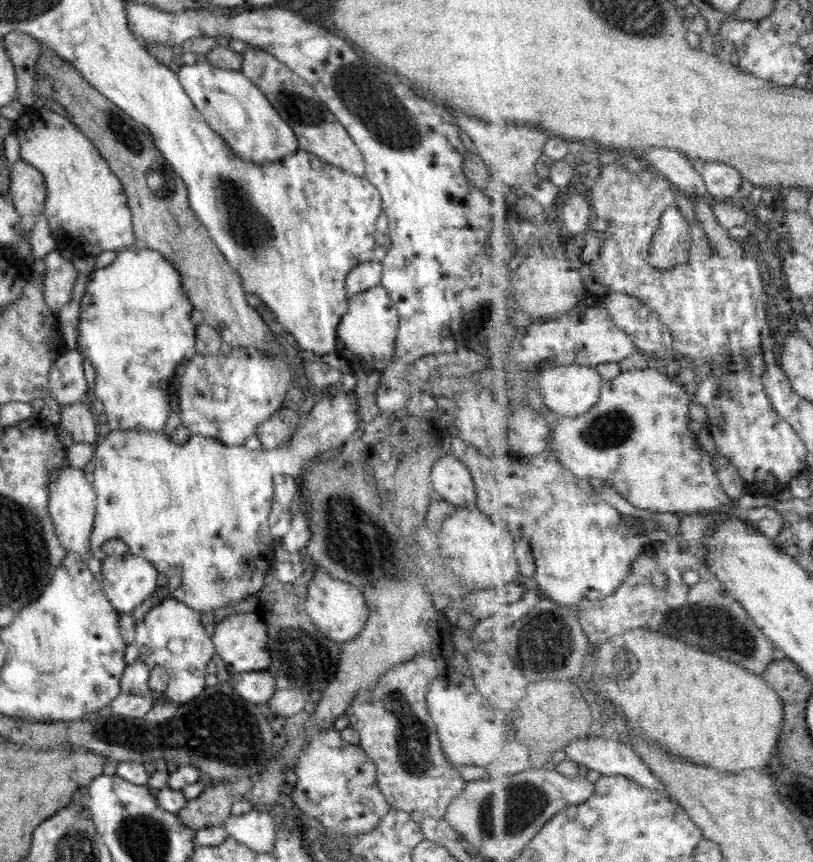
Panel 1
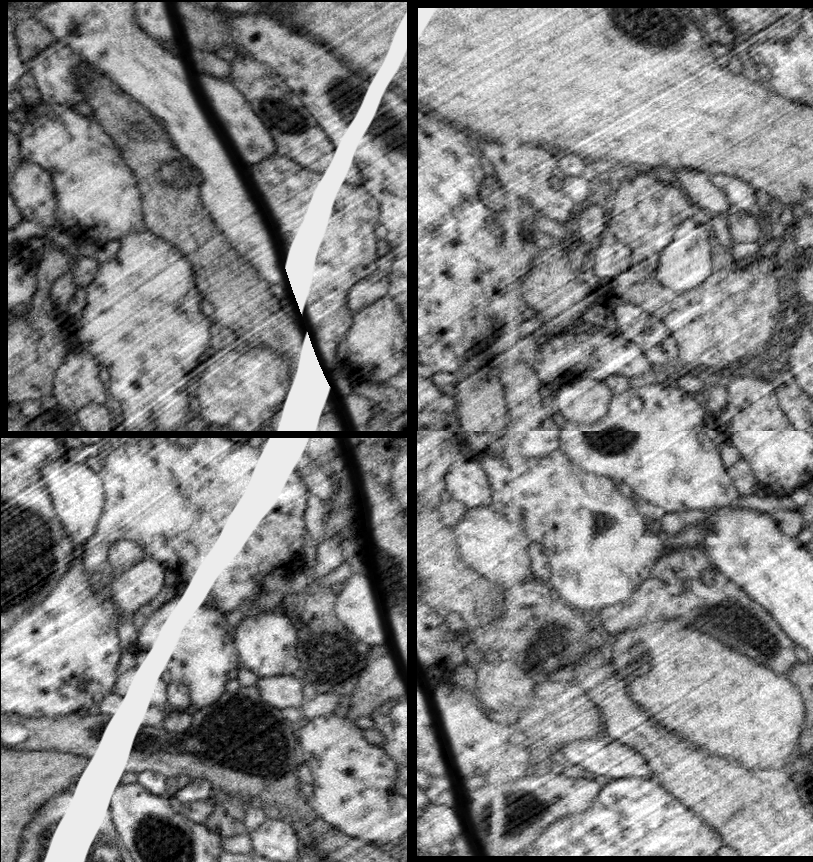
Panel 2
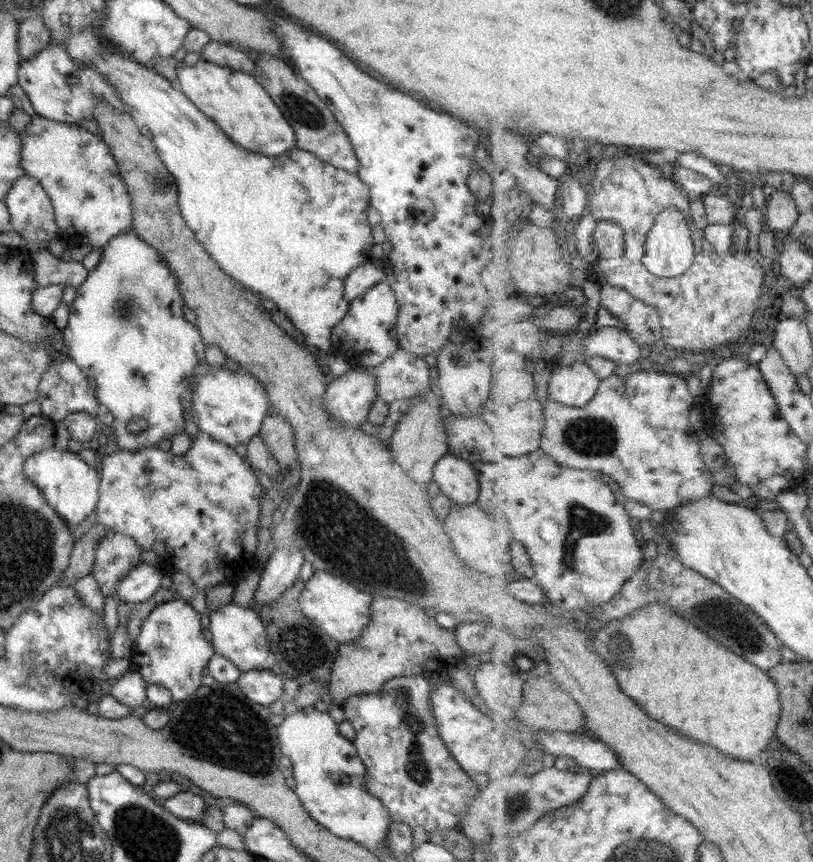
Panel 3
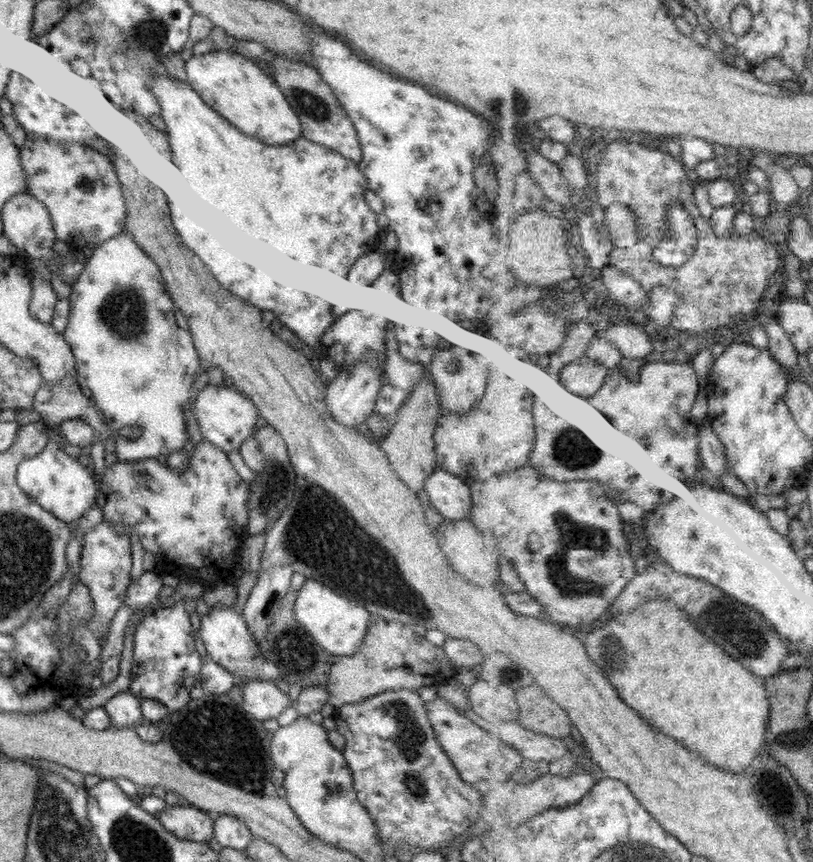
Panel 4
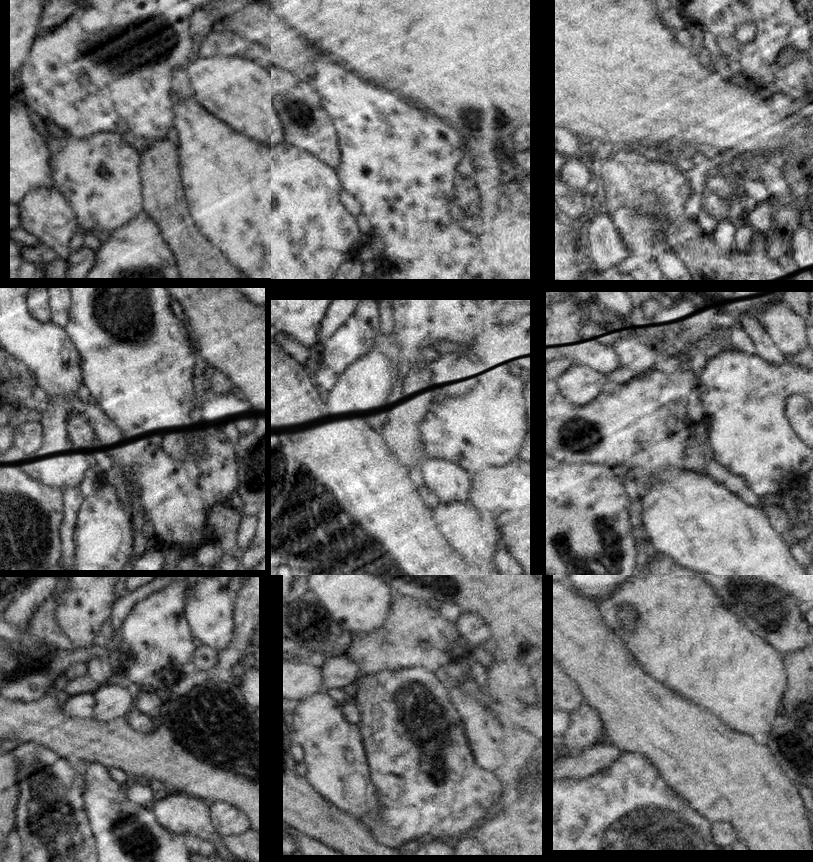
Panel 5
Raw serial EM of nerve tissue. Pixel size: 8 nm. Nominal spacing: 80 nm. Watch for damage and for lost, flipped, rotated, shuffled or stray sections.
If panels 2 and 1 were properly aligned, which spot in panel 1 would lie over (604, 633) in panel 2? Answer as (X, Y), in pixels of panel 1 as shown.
(588, 631)

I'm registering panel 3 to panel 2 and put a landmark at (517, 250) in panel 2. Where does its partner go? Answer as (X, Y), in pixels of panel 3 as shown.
(504, 234)

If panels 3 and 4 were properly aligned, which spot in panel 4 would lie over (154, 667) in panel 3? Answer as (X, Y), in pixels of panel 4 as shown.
(148, 676)

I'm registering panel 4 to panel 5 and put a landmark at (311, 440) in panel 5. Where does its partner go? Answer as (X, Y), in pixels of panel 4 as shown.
(321, 454)

